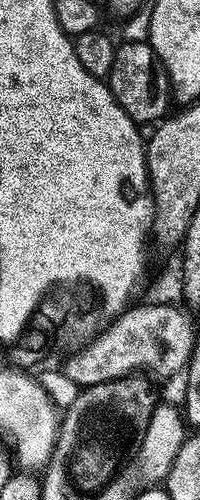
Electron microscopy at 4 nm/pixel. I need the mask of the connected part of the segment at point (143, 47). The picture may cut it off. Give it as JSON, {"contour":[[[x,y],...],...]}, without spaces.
{"contour":[[[132,42],[117,46],[115,66],[108,78],[108,84],[116,103],[139,127],[157,126],[171,116],[170,104],[175,104],[174,87],[170,84],[168,71],[162,65],[156,51],[148,43]]]}

